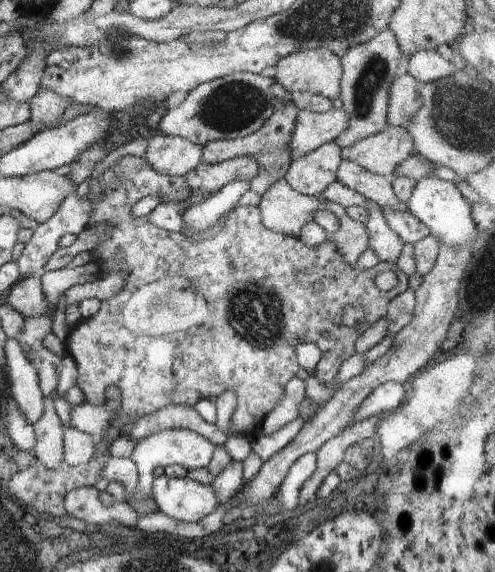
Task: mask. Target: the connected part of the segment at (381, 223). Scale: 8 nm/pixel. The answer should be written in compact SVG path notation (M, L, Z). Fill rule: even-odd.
M370 206L368 210L368 248L374 251L374 254L382 262L396 262L396 259L404 248L404 242L399 236L392 232L392 228L386 224L386 218L380 210L380 206Z

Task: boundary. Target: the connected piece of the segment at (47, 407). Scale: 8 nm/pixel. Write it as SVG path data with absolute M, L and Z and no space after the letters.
M44 397L44 414L32 425L36 434L37 460L49 469L56 469L64 462L64 425L54 406L54 400Z

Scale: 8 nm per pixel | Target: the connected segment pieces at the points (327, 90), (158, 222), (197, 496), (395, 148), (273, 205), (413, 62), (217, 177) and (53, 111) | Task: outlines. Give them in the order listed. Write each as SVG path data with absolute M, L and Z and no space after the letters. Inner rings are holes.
M322 47L297 50L294 54L289 54L286 58L278 60L275 65L276 74L272 76L289 93L310 92L310 94L317 94L331 101L340 98L340 80L342 80L343 70L340 58L330 50Z
M161 203L156 206L154 210L149 212L146 216L146 220L158 228L168 230L168 232L180 233L186 240L190 240L190 242L200 242L200 240L206 238L214 238L214 236L224 228L226 218L218 220L214 226L206 228L206 230L200 232L200 234L192 234L192 232L188 232L186 226L184 226L184 220L182 220L180 211L181 206L180 203Z
M161 475L153 479L152 494L161 512L186 523L201 521L205 516L212 514L218 506L216 492L210 488L210 485L201 485L188 477L171 479L166 475Z
M389 124L382 132L370 136L370 138L359 140L348 148L341 149L341 160L349 160L354 164L358 164L364 170L390 179L394 175L397 166L400 166L412 155L412 150L415 150L415 144L407 129Z
M285 179L275 182L259 204L262 224L280 234L298 237L299 229L314 218L316 212L328 210L326 200L296 192Z
M418 50L410 57L408 68L409 74L420 84L450 78L456 71L452 63L446 61L437 50Z
M233 158L218 164L204 164L199 162L198 166L184 175L190 194L201 196L218 192L226 184L235 180L252 180L258 174L258 164L254 158Z
M38 90L36 94L28 100L30 106L30 120L26 124L34 126L38 131L40 124L52 124L56 122L73 103L56 96L52 90Z

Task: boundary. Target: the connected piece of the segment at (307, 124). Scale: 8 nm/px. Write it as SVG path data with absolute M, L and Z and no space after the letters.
M342 107L318 114L315 112L302 112L296 118L296 126L290 140L290 164L315 148L332 142L346 131L350 126L350 118Z

